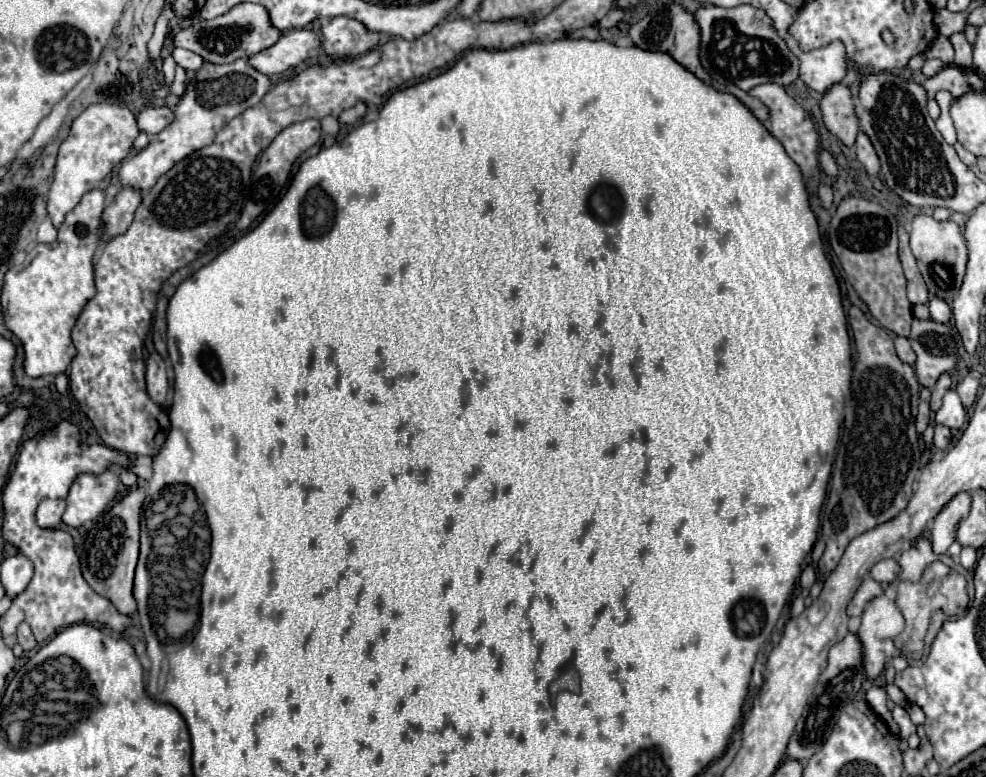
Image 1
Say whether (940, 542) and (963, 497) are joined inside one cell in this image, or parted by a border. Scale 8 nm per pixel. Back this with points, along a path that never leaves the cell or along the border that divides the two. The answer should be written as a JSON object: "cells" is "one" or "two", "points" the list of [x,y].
{"cells":"one","points":[[961,508]]}

